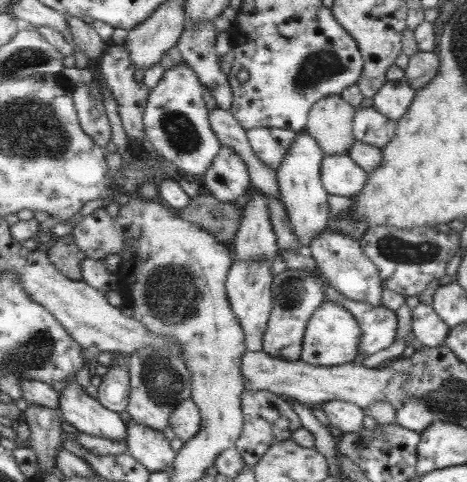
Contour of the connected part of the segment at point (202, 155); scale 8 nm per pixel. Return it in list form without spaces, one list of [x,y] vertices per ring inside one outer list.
[[[184,62],[172,70],[166,70],[157,87],[151,90],[151,100],[145,114],[148,139],[156,151],[174,162],[182,172],[202,177],[223,148],[219,137],[211,130],[209,117],[203,85],[196,71]]]

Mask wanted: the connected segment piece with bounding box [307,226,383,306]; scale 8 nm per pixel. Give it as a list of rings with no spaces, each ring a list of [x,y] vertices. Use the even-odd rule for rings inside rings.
[[[326,226],[326,230],[316,236],[307,253],[312,256],[320,268],[324,278],[346,298],[354,299],[356,302],[366,302],[370,306],[381,306],[383,288],[380,286],[379,270],[376,265],[364,254],[359,240],[334,232]]]

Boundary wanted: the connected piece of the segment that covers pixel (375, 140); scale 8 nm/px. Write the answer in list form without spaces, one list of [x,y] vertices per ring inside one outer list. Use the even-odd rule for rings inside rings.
[[[374,107],[358,108],[354,113],[354,140],[362,141],[376,148],[384,148],[394,138],[397,122],[386,118]]]

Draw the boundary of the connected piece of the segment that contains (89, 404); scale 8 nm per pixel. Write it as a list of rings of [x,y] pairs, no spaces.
[[[74,380],[63,394],[62,415],[82,432],[112,438],[114,442],[128,442],[128,423],[120,413],[104,406],[99,399],[92,398]]]

